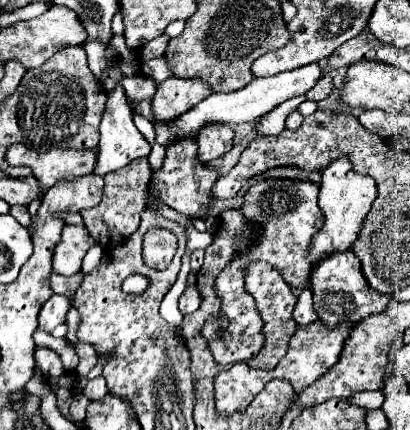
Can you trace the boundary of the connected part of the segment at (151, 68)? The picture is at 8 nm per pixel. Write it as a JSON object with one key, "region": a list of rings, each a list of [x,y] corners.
{"region":[[[164,57],[142,63],[142,73],[144,73],[144,75],[154,77],[158,83],[160,83],[160,81],[164,81],[164,79],[168,79],[168,77],[172,75],[172,73],[168,71],[168,65],[166,65],[166,59],[164,59]]]}

